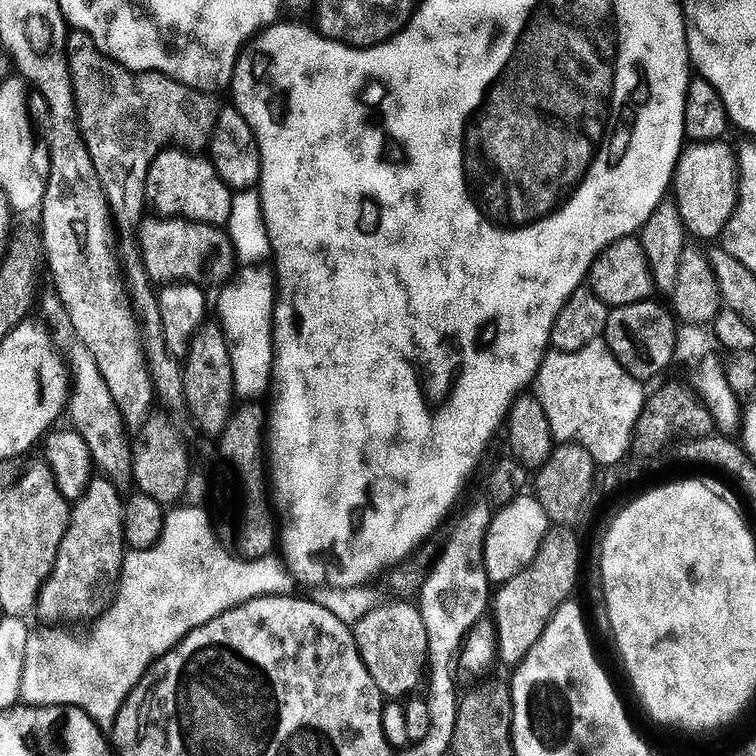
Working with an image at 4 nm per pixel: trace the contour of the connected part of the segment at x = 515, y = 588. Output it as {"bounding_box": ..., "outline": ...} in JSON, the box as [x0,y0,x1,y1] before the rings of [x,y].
{"bounding_box":[494,526,580,666],"outline":[[[556,526],[549,531],[542,542],[534,562],[522,570],[510,582],[499,585],[494,596],[494,623],[496,626],[496,646],[498,660],[502,665],[518,666],[534,650],[542,638],[546,626],[556,617],[556,611],[567,600],[573,599],[572,591],[580,580],[580,544],[576,536],[564,526]]]}

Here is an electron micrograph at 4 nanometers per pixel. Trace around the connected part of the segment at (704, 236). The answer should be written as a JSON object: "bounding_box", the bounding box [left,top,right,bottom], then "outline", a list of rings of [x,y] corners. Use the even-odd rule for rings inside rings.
{"bounding_box":[674,139,740,241],"outline":[[[723,139],[708,143],[693,143],[680,153],[680,161],[676,163],[674,177],[674,200],[678,204],[682,222],[691,235],[700,240],[719,241],[731,216],[735,214],[736,203],[740,194],[740,167],[737,164],[737,153]]]}

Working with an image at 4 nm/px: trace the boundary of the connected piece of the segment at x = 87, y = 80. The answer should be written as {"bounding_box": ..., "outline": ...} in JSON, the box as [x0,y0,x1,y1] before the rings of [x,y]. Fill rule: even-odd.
{"bounding_box":[69,48,218,237],"outline":[[[80,48],[80,52],[71,55],[69,70],[72,72],[73,92],[78,99],[76,114],[80,133],[84,136],[84,145],[88,148],[94,170],[108,196],[108,207],[112,209],[115,227],[121,237],[135,237],[146,216],[147,176],[152,163],[160,152],[173,146],[184,150],[209,147],[218,127],[217,97],[188,88],[176,80],[160,80],[160,76],[128,76],[128,72],[120,72],[116,64],[108,64],[108,60],[96,56],[92,48]]]}

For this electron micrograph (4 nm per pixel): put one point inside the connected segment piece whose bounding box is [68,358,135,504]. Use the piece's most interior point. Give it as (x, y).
(95, 418)

